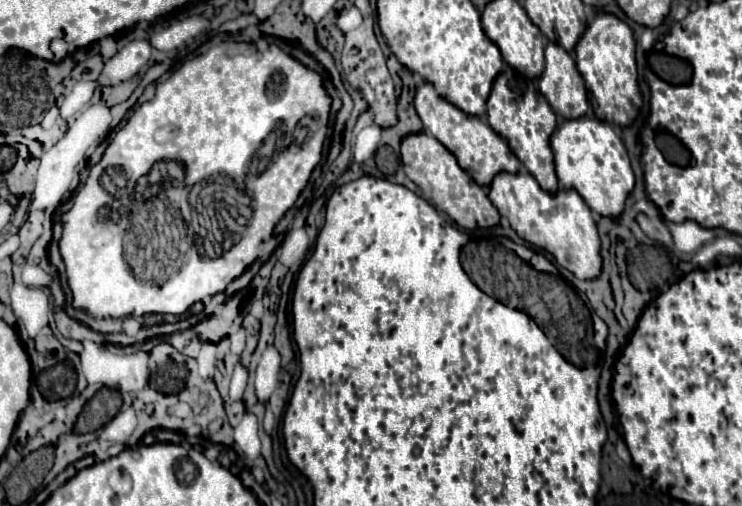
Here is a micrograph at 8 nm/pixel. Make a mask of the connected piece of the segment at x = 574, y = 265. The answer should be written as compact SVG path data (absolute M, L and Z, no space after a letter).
M521 171L517 175L499 173L493 179L489 199L497 211L509 219L511 227L521 239L551 253L555 261L571 271L577 279L597 279L601 275L603 259L597 225L591 217L591 209L577 191L571 189L551 195L539 187L533 175Z

